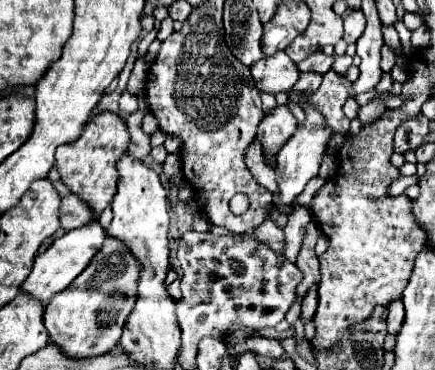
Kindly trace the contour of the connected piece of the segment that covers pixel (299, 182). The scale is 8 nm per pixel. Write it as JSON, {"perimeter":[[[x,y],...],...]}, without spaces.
{"perimeter":[[[305,109],[305,113],[307,113],[307,121],[299,123],[293,137],[277,153],[277,165],[275,165],[275,175],[277,175],[277,185],[279,185],[277,197],[283,205],[293,203],[297,195],[303,191],[303,187],[307,185],[307,181],[317,175],[323,151],[331,139],[331,133],[325,129],[325,123],[321,121],[321,115],[313,113],[313,109]]]}

